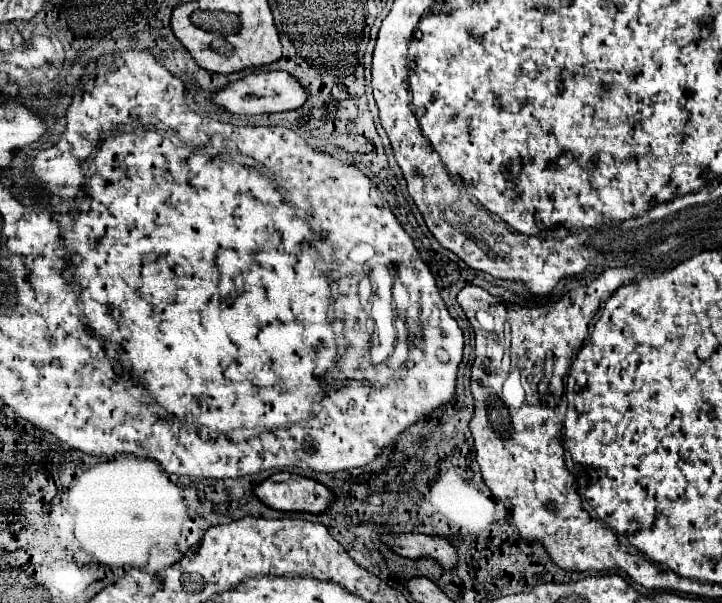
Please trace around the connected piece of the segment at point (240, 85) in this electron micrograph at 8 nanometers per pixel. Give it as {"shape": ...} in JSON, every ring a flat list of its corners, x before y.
{"shape":[[254,72,240,80,226,84,220,92,210,96,212,104,220,106,222,110,226,110,230,114,248,114,248,116,296,110,306,102,306,98,308,98,306,88,296,84,296,80,292,76,288,76,286,72]]}

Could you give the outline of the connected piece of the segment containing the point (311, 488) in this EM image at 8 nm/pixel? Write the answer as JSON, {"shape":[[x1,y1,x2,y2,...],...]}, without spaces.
{"shape":[[278,472,262,480,254,488,254,496,266,506,282,512,318,514,334,502,334,496,330,496,330,490,326,486,320,486,316,480,288,472]]}

